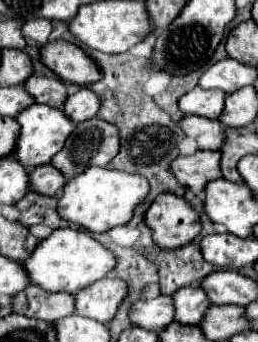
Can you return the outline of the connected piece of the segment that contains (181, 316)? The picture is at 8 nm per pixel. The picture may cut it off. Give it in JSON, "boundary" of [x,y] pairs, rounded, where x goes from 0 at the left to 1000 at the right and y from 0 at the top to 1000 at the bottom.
{"boundary":[[[721,836],[667,860],[682,895],[682,936],[705,947],[775,947],[798,906],[822,895],[775,836]]]}

